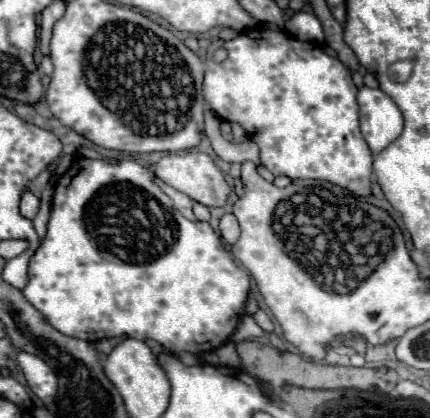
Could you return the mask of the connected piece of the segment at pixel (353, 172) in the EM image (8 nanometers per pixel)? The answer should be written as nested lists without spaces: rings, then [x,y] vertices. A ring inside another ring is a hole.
[[[264,24],[244,30],[230,40],[218,38],[206,52],[204,98],[208,108],[220,118],[244,128],[248,138],[260,146],[260,162],[274,176],[288,176],[290,180],[324,180],[342,186],[354,196],[368,198],[372,194],[372,152],[360,134],[356,92],[350,70],[338,58],[328,56],[312,42],[296,40]],[[218,48],[224,48],[228,54],[224,62],[214,62],[212,58]]]

